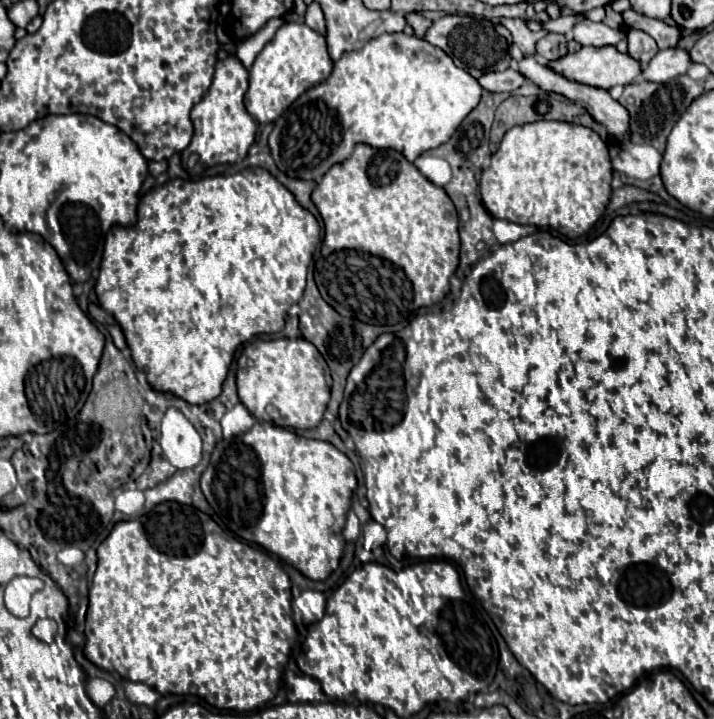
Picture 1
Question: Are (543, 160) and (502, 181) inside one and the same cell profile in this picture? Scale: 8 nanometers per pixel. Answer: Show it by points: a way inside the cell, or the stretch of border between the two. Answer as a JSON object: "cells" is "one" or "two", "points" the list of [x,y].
{"cells":"one","points":[[533,177]]}

